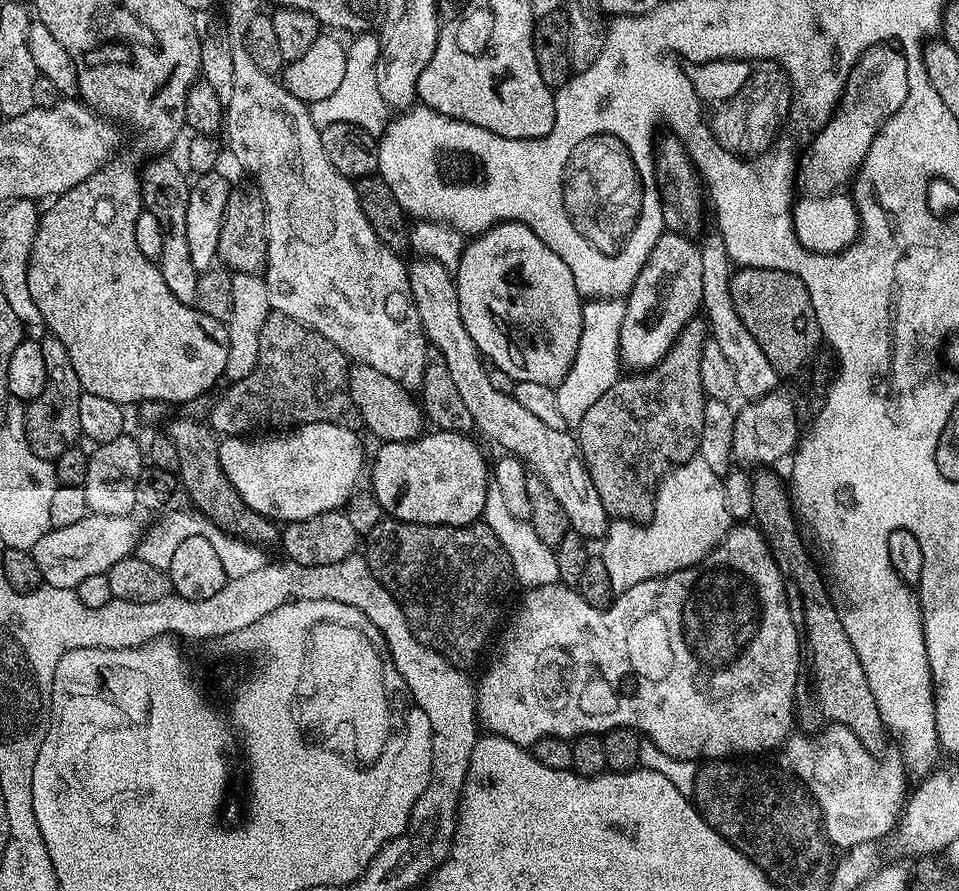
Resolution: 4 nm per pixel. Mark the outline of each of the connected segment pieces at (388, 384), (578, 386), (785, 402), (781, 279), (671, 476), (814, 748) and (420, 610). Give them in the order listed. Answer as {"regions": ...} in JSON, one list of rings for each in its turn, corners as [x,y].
{"regions":[[[[353,363],[348,370],[348,389],[350,390],[350,398],[354,402],[354,406],[358,406],[360,411],[361,425],[365,429],[368,427],[377,436],[377,441],[385,444],[390,442],[410,442],[425,435],[426,421],[417,397],[409,389],[403,388],[398,382],[394,382],[394,378],[374,370],[374,366]]],[[[588,300],[584,305],[584,321],[582,322],[582,338],[578,342],[578,354],[574,354],[574,362],[566,374],[566,378],[556,385],[558,410],[562,418],[566,418],[569,426],[579,426],[586,410],[614,386],[614,382],[622,375],[622,361],[620,359],[620,335],[625,301]]],[[[782,390],[771,392],[761,399],[747,401],[737,411],[734,424],[733,459],[737,463],[756,464],[752,466],[772,466],[774,462],[787,459],[797,447],[798,412],[793,400]]],[[[741,267],[730,282],[730,294],[734,298],[734,310],[738,310],[742,322],[746,322],[746,330],[750,330],[758,346],[761,346],[762,354],[770,358],[771,365],[781,377],[788,378],[794,375],[804,363],[805,367],[815,357],[822,344],[820,327],[814,314],[814,306],[810,302],[810,294],[797,276],[777,268]]],[[[693,458],[672,469],[656,487],[654,514],[646,524],[634,524],[631,520],[612,520],[608,531],[602,537],[604,549],[598,552],[600,559],[606,562],[606,571],[610,574],[610,586],[613,593],[619,594],[646,582],[650,578],[665,576],[683,568],[695,568],[706,555],[704,548],[704,461]]],[[[829,723],[827,727],[816,740],[799,734],[789,736],[782,745],[783,763],[820,807],[824,832],[833,846],[847,850],[879,841],[879,836],[887,837],[893,831],[903,813],[910,792],[909,773],[899,759],[880,760],[884,758],[866,750],[846,726]]],[[[382,518],[378,526],[367,532],[362,540],[364,560],[370,566],[374,578],[382,582],[384,589],[398,602],[402,614],[406,614],[406,622],[414,638],[457,666],[469,666],[479,658],[516,584],[512,557],[505,541],[504,544],[500,541],[501,533],[484,523],[450,526]]]]}

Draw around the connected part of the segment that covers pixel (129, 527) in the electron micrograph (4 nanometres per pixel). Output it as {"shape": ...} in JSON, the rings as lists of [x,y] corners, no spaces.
{"shape":[[[90,514],[86,518],[82,518],[82,522],[74,522],[74,526],[49,528],[48,533],[42,538],[38,538],[38,542],[31,550],[34,562],[38,562],[38,570],[42,570],[44,584],[52,590],[58,588],[71,588],[74,590],[86,578],[105,575],[112,569],[114,562],[122,562],[122,558],[135,553],[136,545],[142,537],[142,527],[140,528],[140,524],[136,519],[135,515],[98,516]]]}

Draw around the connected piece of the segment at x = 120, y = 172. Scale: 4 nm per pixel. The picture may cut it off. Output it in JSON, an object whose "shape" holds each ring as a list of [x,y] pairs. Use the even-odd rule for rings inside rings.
{"shape":[[[109,162],[100,171],[95,172],[86,182],[74,186],[68,192],[55,197],[43,209],[40,225],[34,234],[34,246],[30,250],[30,262],[28,263],[28,285],[30,286],[30,298],[34,298],[34,306],[38,306],[38,314],[42,314],[44,328],[51,335],[66,346],[70,353],[70,363],[78,374],[78,382],[83,391],[90,394],[98,394],[109,402],[118,402],[125,406],[141,404],[143,400],[156,400],[159,404],[178,404],[187,406],[191,400],[199,398],[203,392],[208,392],[216,383],[221,383],[226,370],[226,358],[228,357],[228,330],[221,321],[202,314],[200,309],[183,304],[170,292],[166,281],[160,273],[159,267],[153,261],[138,250],[138,242],[134,242],[134,222],[138,222],[138,214],[142,211],[140,195],[140,176],[137,169],[132,169],[128,164],[116,164]]]}

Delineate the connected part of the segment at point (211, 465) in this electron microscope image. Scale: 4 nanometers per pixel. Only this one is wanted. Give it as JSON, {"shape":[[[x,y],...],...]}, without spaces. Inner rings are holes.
{"shape":[[[169,420],[166,424],[168,441],[178,450],[179,483],[188,491],[193,500],[195,511],[217,524],[223,531],[238,539],[247,540],[259,546],[279,545],[281,529],[265,516],[257,516],[242,502],[234,486],[226,478],[220,465],[220,445],[211,427],[207,423],[199,424],[196,420]],[[168,428],[168,429],[167,429]]]}

